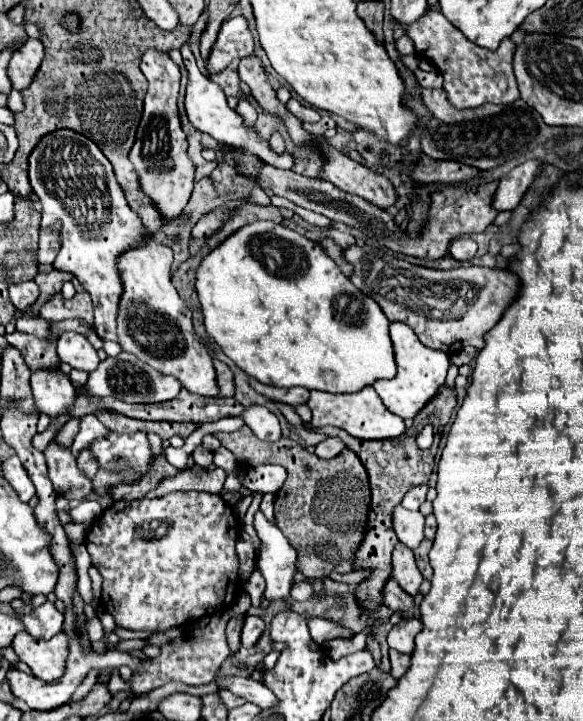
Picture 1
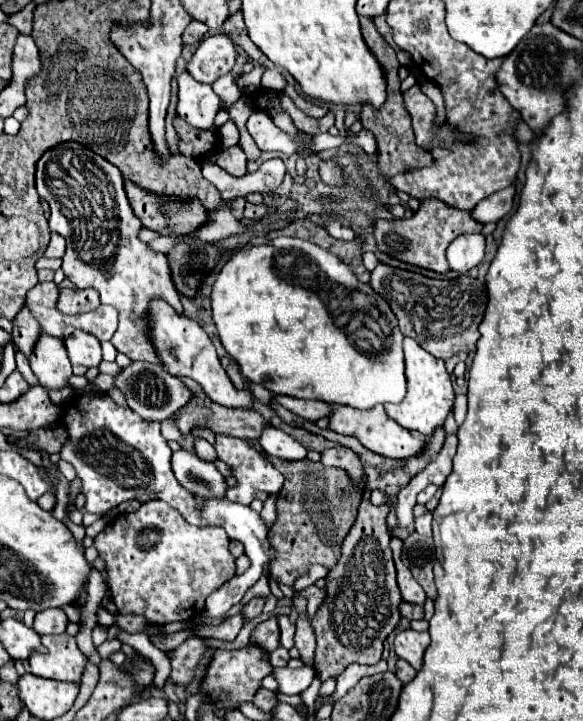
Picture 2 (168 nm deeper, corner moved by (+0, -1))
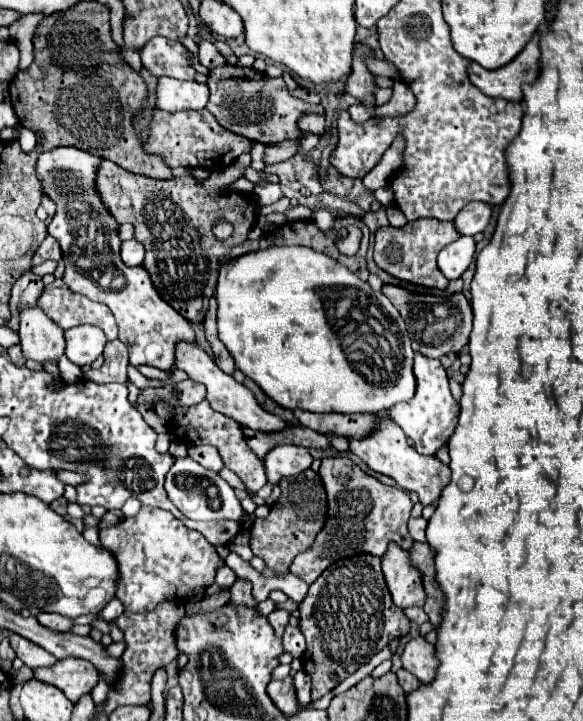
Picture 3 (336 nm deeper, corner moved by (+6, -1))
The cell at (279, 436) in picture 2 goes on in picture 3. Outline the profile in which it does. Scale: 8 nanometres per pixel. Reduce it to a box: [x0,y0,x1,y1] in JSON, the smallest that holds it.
[256,445,312,499]

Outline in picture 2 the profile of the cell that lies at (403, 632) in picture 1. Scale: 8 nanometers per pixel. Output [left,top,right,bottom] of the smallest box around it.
[394,619,430,669]

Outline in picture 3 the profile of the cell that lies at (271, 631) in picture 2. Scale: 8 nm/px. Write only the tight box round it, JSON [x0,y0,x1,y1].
[268,609,290,637]

